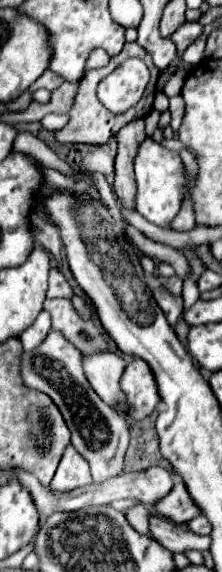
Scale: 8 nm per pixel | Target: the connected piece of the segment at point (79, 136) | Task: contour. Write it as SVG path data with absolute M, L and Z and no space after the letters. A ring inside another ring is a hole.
M126 43L124 49L122 49L122 53L110 59L108 67L104 67L104 69L92 69L92 71L88 71L88 73L84 75L84 79L82 79L82 83L80 83L80 89L78 89L78 95L76 95L76 101L74 101L74 107L72 107L72 111L70 111L70 121L68 121L68 125L66 125L62 131L56 133L56 139L58 139L60 143L86 143L86 145L104 145L104 143L108 143L108 139L114 137L124 125L128 125L128 123L134 121L134 119L146 117L146 115L152 111L154 91L156 91L156 81L158 81L158 77L160 77L160 71L158 71L158 67L152 63L152 59L148 59L148 55L144 55L144 49L142 49L138 43ZM130 57L138 57L138 59L142 59L142 61L148 65L148 69L150 69L150 81L148 81L148 87L146 87L142 99L140 99L134 107L130 107L130 109L124 111L124 113L112 113L112 111L108 111L108 109L100 103L100 99L96 97L96 89L98 89L98 83L100 83L106 75L110 75L120 63L124 63L124 61L130 59Z

